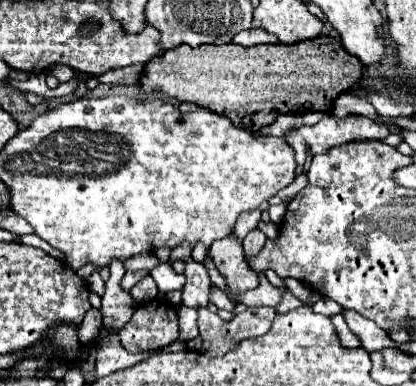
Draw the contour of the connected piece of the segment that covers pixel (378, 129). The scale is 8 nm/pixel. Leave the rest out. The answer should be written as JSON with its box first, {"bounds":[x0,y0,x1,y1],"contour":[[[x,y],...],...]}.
{"bounds":[284,116,390,168],"contour":[[[346,116],[346,118],[322,118],[314,126],[302,126],[302,128],[292,128],[284,134],[284,140],[292,146],[296,166],[302,168],[308,156],[318,156],[326,154],[330,148],[344,144],[344,142],[354,142],[354,140],[384,140],[390,134],[386,124],[368,120],[368,118],[358,118],[358,116]]]}

